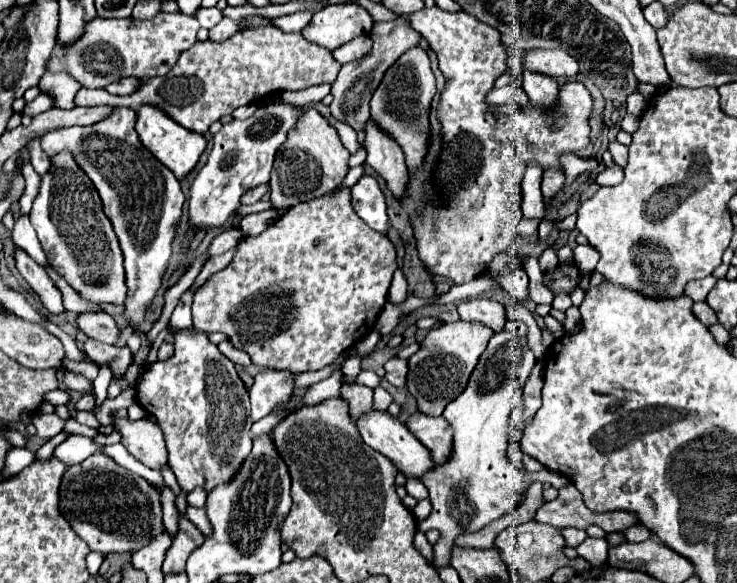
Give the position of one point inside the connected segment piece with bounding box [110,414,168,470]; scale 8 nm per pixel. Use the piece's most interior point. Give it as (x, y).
(143, 439)

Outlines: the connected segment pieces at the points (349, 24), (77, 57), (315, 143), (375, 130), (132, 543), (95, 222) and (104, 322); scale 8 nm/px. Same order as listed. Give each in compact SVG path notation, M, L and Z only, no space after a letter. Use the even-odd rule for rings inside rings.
M340 4L314 12L310 24L302 30L302 34L306 40L318 46L336 50L352 38L368 34L372 26L372 16L360 4Z
M160 12L150 20L94 18L76 44L68 48L54 48L46 68L52 72L66 70L86 88L104 88L106 84L126 76L148 80L152 76L164 76L170 72L180 54L196 42L198 30L198 20L186 14Z
M304 106L296 128L288 132L288 140L280 146L280 152L276 152L276 164L270 180L270 200L274 208L320 198L338 188L348 172L348 158L350 152L342 146L340 136L336 128L330 126L328 118L316 112L316 108Z
M372 122L366 124L366 164L370 164L384 180L388 190L396 200L400 200L406 194L406 184L408 184L408 168L404 164L404 154L400 146L380 132L378 126Z
M94 452L88 456L90 462L76 464L68 468L62 476L60 484L60 512L72 524L76 534L90 546L94 552L110 554L110 552L138 552L146 544L150 544L158 534L164 532L162 524L162 504L160 492L148 484L142 476L118 466L110 456L104 452Z
M58 152L50 160L52 168L42 176L42 186L30 212L30 222L48 256L48 264L86 300L124 304L128 288L122 250L108 216L102 212L102 200L92 180L80 172L72 152Z
M106 312L80 314L78 324L80 324L80 330L88 338L94 338L94 340L100 340L100 342L106 342L106 344L116 344L118 336L120 336L118 324Z

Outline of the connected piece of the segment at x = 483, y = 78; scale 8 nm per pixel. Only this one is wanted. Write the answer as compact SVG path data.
M438 6L422 8L414 12L408 20L412 28L430 42L430 48L438 56L440 72L446 78L446 86L440 94L438 112L438 118L442 122L444 152L436 170L436 184L446 194L448 202L446 208L422 208L422 216L414 224L414 234L424 266L434 274L448 276L454 284L462 284L476 278L496 254L504 252L512 244L514 230L518 226L518 220L522 218L520 184L526 160L536 160L540 166L558 166L558 156L562 152L578 152L580 148L588 146L588 116L592 112L592 96L584 88L584 84L568 82L560 86L558 106L554 108L554 112L544 112L540 108L526 106L520 114L514 116L490 114L490 104L484 102L484 96L492 90L494 76L500 76L500 66L506 66L508 58L500 34L494 28L478 22L468 12L446 12Z

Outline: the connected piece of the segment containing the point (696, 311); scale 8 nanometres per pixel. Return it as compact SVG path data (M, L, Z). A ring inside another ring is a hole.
M696 302L696 304L692 306L692 314L694 314L704 326L712 326L712 324L718 322L716 312L714 312L706 302Z

